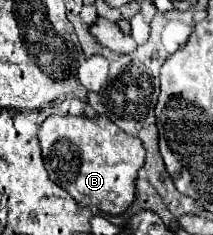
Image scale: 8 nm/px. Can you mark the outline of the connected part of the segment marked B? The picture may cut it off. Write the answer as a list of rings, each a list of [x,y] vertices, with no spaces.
[[[50,115],[38,133],[42,157],[50,179],[66,189],[80,207],[92,207],[102,213],[122,215],[134,201],[136,173],[144,165],[144,145],[124,133],[110,119]]]

